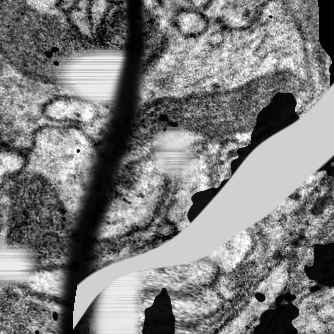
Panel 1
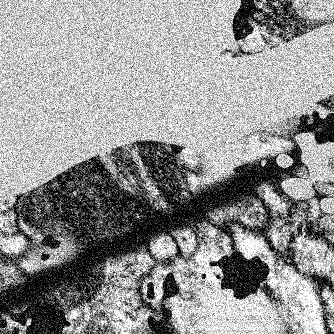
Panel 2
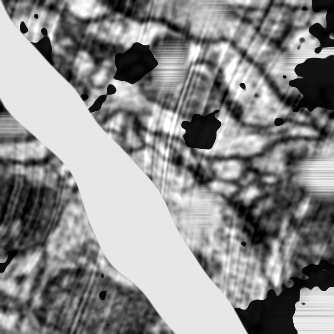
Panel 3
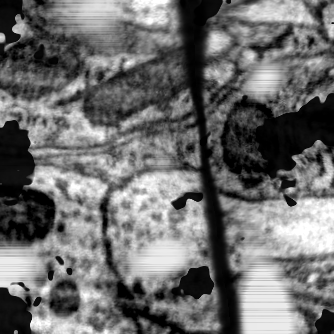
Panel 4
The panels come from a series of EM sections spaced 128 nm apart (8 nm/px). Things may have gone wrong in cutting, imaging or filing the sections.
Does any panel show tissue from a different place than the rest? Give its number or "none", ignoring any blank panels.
4

